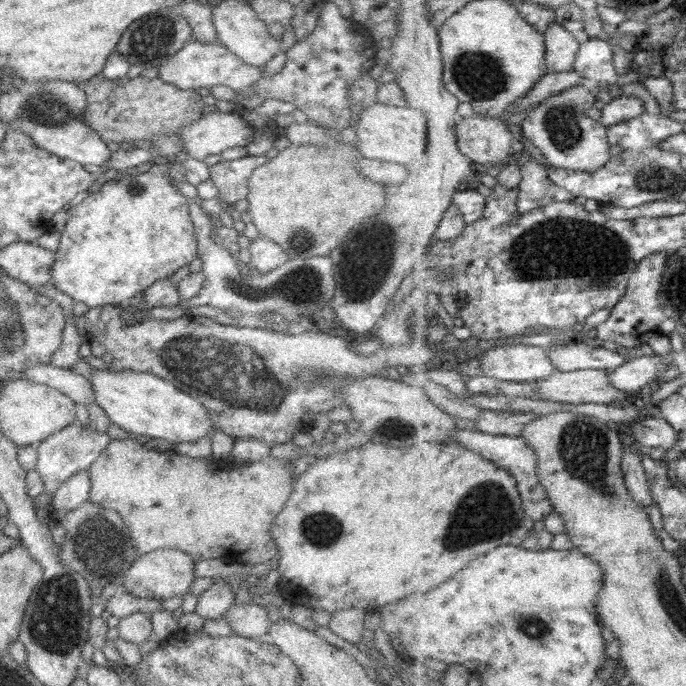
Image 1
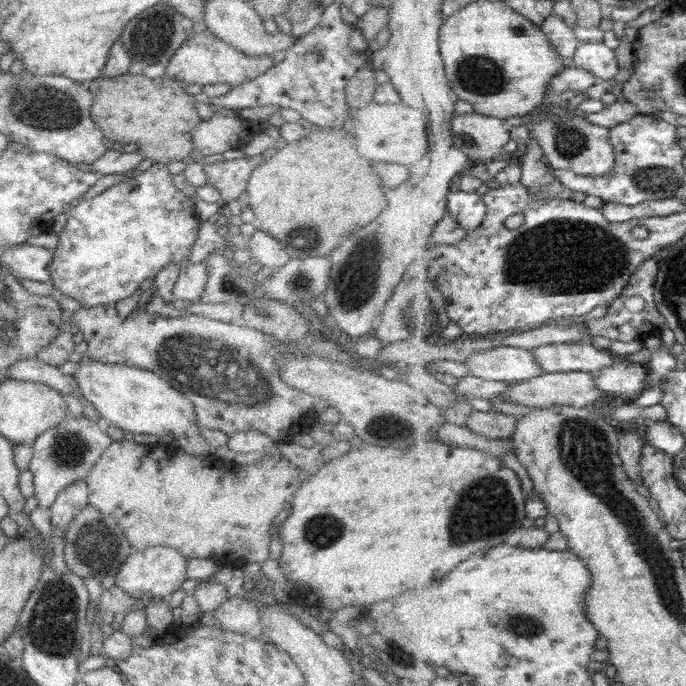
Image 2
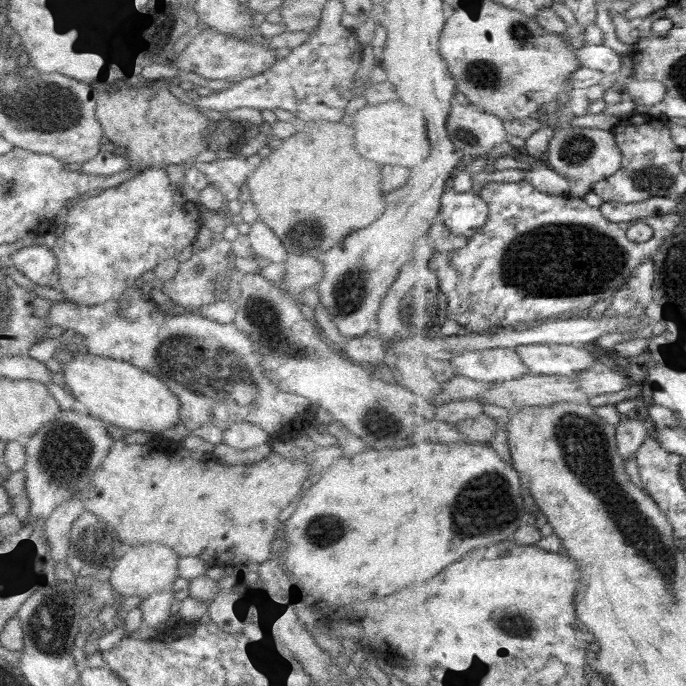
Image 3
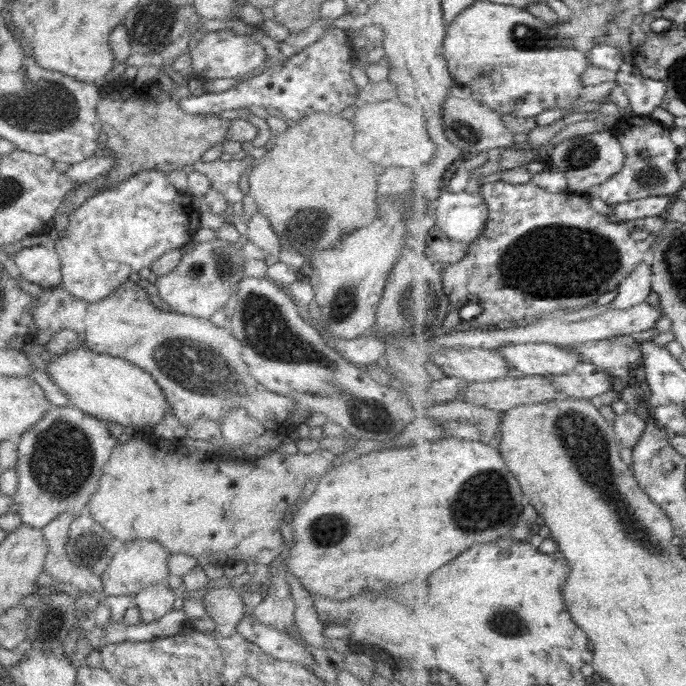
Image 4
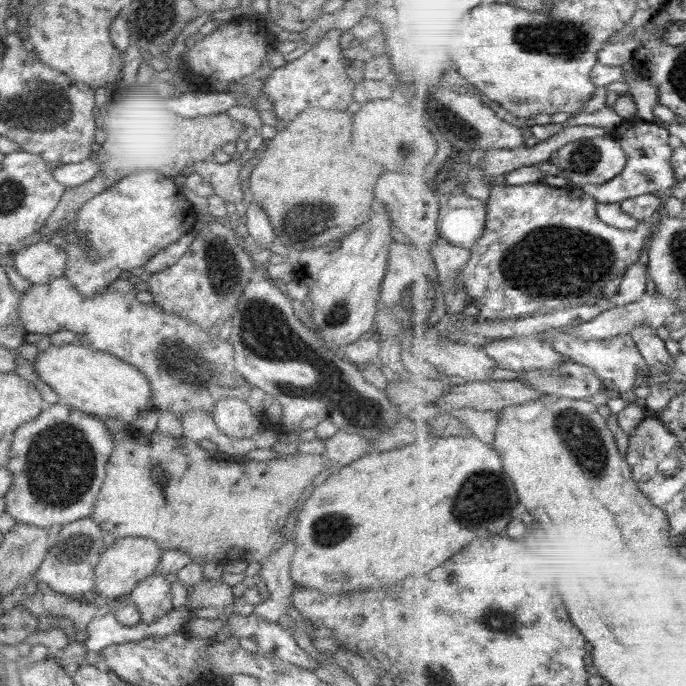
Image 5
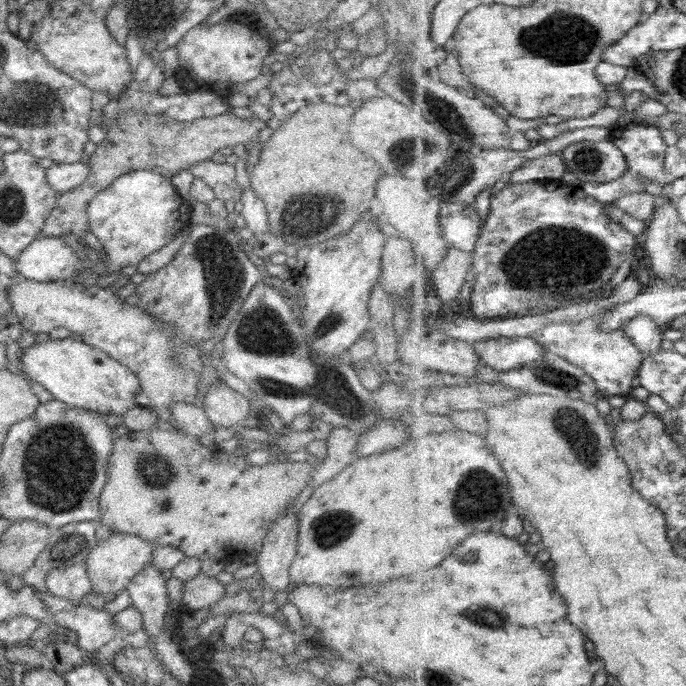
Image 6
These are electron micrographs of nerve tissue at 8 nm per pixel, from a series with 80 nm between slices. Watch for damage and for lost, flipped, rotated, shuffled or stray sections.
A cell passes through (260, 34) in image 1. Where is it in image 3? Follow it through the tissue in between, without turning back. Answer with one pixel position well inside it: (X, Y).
(216, 7)

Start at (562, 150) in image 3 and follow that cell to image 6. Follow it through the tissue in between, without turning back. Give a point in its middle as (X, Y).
(593, 161)

